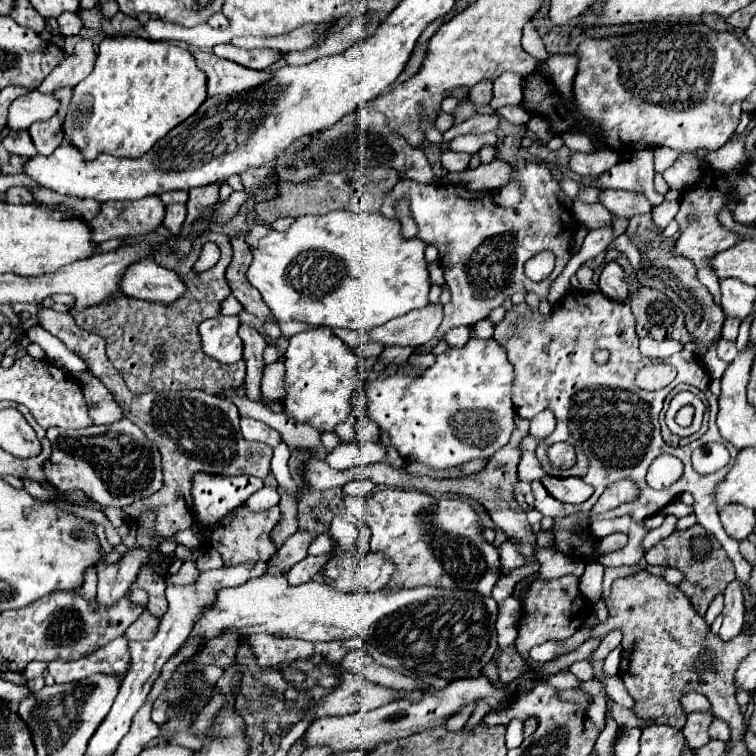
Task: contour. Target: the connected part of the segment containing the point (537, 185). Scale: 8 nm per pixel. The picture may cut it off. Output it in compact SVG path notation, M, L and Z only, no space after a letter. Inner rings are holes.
M519 160L517 164L513 164L513 174L511 180L517 180L523 188L525 188L525 196L523 200L515 206L515 208L503 208L493 200L491 192L473 192L467 190L465 186L453 186L453 184L441 184L441 186L433 186L433 184L421 184L415 180L399 180L385 196L383 196L383 204L379 214L389 218L389 220L399 220L397 216L397 204L401 200L409 202L411 208L411 216L419 226L419 238L435 244L441 252L441 266L445 268L445 280L451 288L451 302L445 304L445 318L443 324L439 326L439 332L435 336L435 340L431 340L425 346L419 346L417 352L425 354L429 352L439 340L443 340L443 334L453 328L453 326L473 326L477 320L487 318L489 310L497 308L503 304L505 298L513 296L519 290L533 290L539 294L539 298L545 298L549 292L551 282L561 274L561 270L565 268L565 264L571 258L571 244L573 244L573 236L577 234L577 222L573 216L561 216L561 204L557 200L557 192L561 190L559 182L553 180L550 169L543 164L531 164L531 162L523 162ZM543 250L551 250L555 252L555 270L551 272L549 278L541 280L541 282L533 282L525 276L523 266L525 262L543 252Z

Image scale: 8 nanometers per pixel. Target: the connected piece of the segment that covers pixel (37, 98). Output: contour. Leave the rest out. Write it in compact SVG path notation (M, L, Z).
M33 90L11 102L7 128L11 131L27 130L33 122L51 118L57 112L57 108L59 108L59 100L55 96L43 96L41 92Z

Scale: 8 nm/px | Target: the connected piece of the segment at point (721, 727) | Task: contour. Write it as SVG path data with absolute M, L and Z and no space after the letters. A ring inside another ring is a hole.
M713 718L711 726L709 726L709 736L711 738L721 738L721 740L729 740L729 724L721 718Z

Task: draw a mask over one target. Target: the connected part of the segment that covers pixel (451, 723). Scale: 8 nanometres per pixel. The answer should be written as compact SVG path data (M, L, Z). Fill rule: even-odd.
M474 704L464 706L459 713L455 714L447 720L446 728L451 731L457 731L462 729L474 709Z

